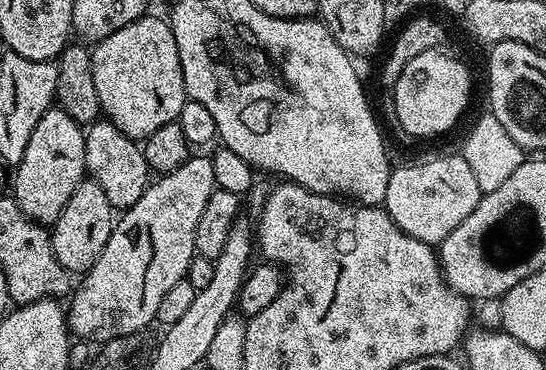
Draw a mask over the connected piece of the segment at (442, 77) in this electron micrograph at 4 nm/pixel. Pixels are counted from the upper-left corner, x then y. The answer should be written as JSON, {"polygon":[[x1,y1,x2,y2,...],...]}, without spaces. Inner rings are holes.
{"polygon":[[435,49,412,57,404,65,404,73,392,85,394,115,410,135,442,135,470,103,470,75,458,59,445,55,445,50]]}

